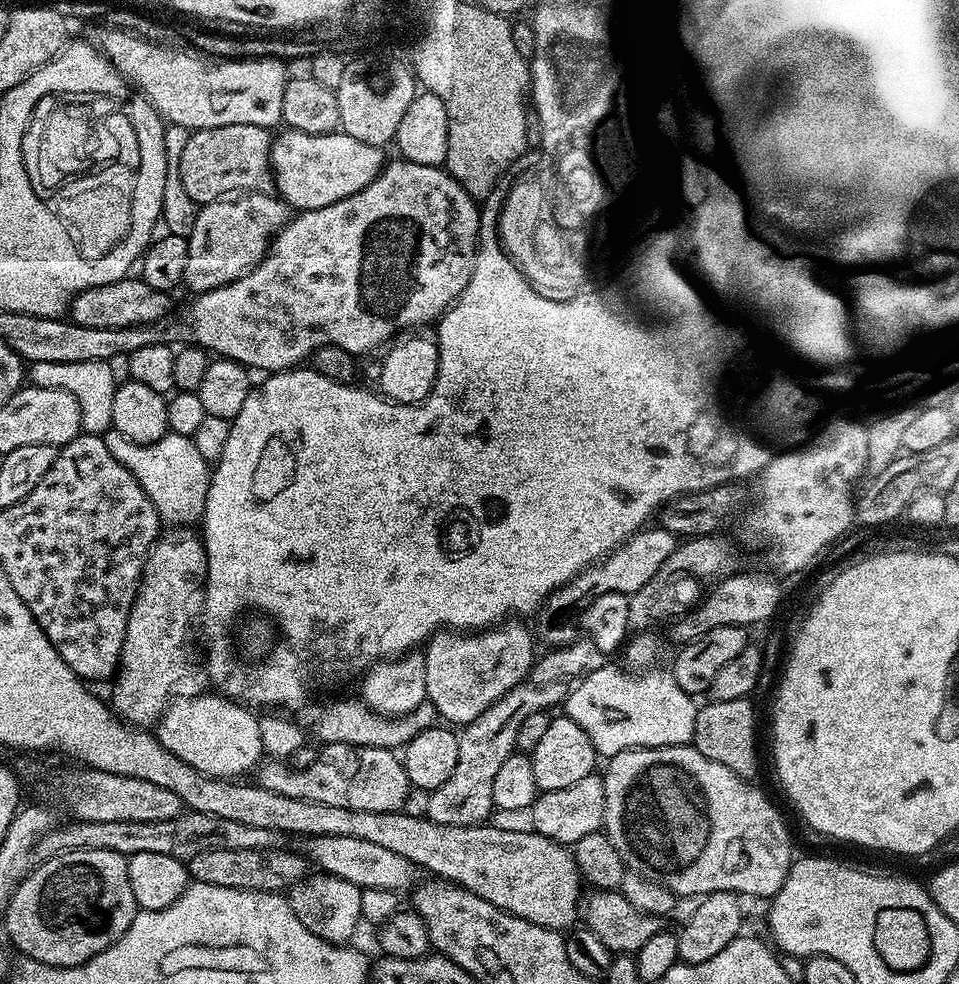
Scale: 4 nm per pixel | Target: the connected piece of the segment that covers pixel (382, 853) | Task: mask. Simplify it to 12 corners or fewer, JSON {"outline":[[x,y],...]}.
{"outline":[[309,836],[321,873],[362,890],[403,893],[418,875],[366,838]]}

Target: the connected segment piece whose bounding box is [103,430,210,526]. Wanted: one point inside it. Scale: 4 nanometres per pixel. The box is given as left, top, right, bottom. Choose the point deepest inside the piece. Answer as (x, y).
(175, 475)

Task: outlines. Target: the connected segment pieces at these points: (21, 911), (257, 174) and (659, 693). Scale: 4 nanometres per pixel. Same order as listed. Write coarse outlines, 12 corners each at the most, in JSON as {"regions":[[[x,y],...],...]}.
{"regions":[[[73,848],[33,867],[2,914],[55,968],[118,942],[138,909],[128,861]],[[262,126],[197,128],[183,189],[197,206],[273,187]],[[605,666],[562,705],[597,753],[692,744],[671,671]]]}

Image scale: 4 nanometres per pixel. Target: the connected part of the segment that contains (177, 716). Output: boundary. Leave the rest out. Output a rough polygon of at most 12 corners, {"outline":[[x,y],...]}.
{"outline":[[219,694],[173,699],[154,735],[203,776],[247,777],[257,713]]}

